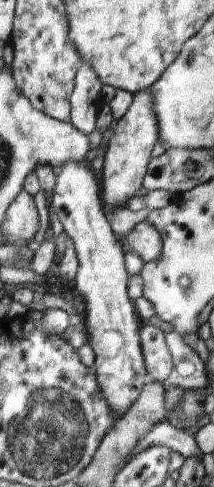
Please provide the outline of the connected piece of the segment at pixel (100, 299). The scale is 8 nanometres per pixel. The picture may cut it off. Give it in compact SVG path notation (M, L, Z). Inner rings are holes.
M66 162L62 166L52 190L51 208L76 248L80 268L73 282L74 289L84 296L86 302L86 310L81 316L88 333L87 344L94 350L93 368L96 378L100 378L100 386L104 386L104 398L108 398L108 406L112 406L112 414L118 419L142 396L148 372L144 366L146 360L142 360L142 339L138 338L140 326L126 290L126 256L118 236L112 234L104 216L94 172L86 166L88 164L82 166L74 162Z

